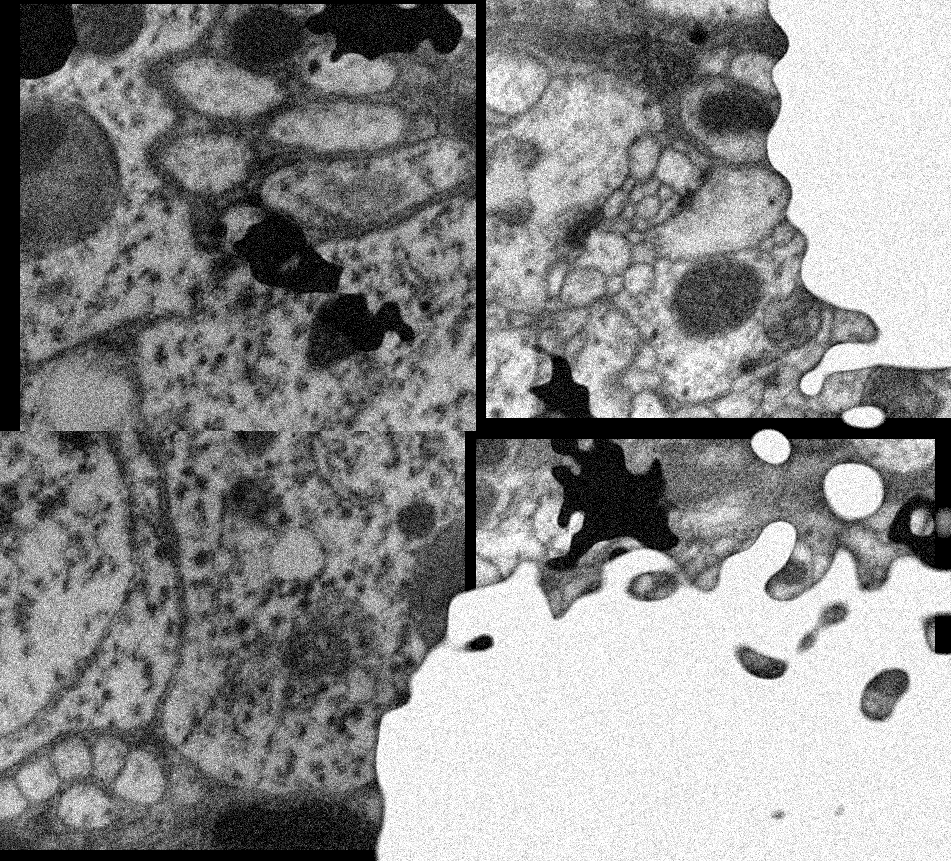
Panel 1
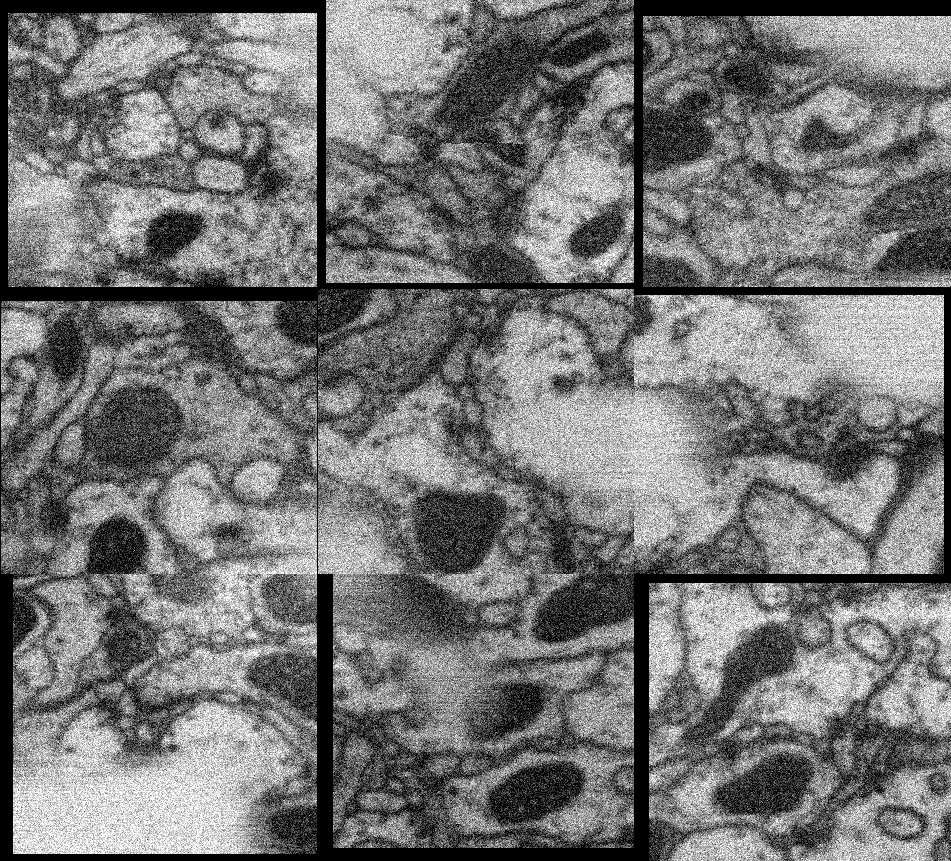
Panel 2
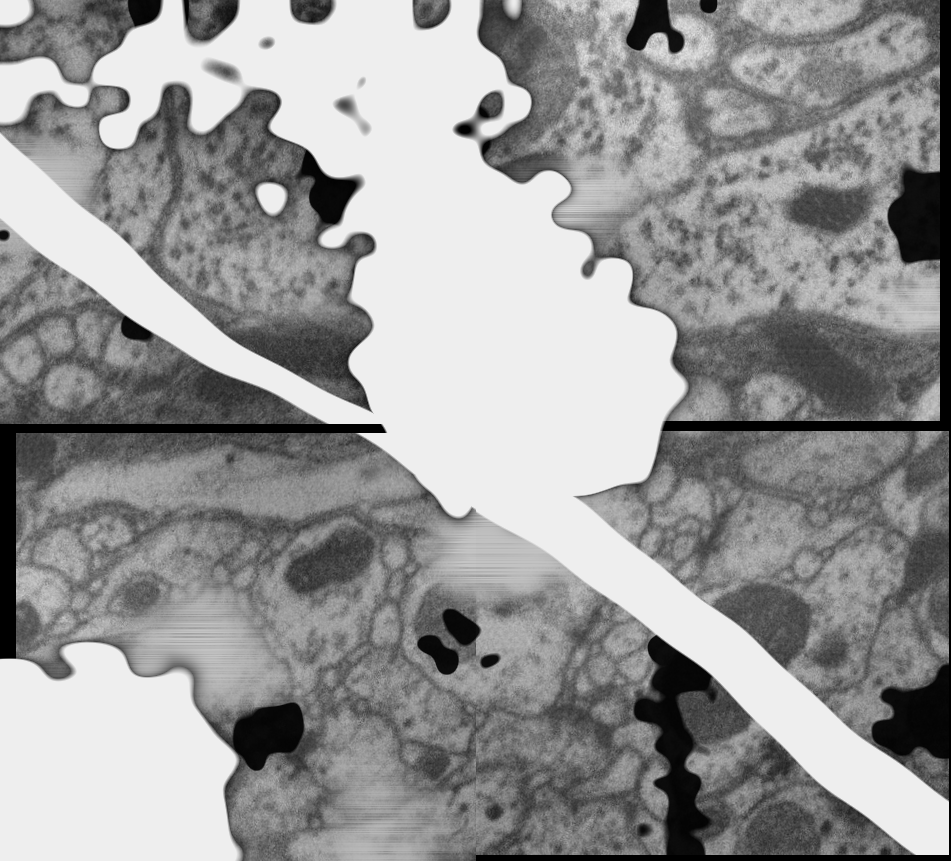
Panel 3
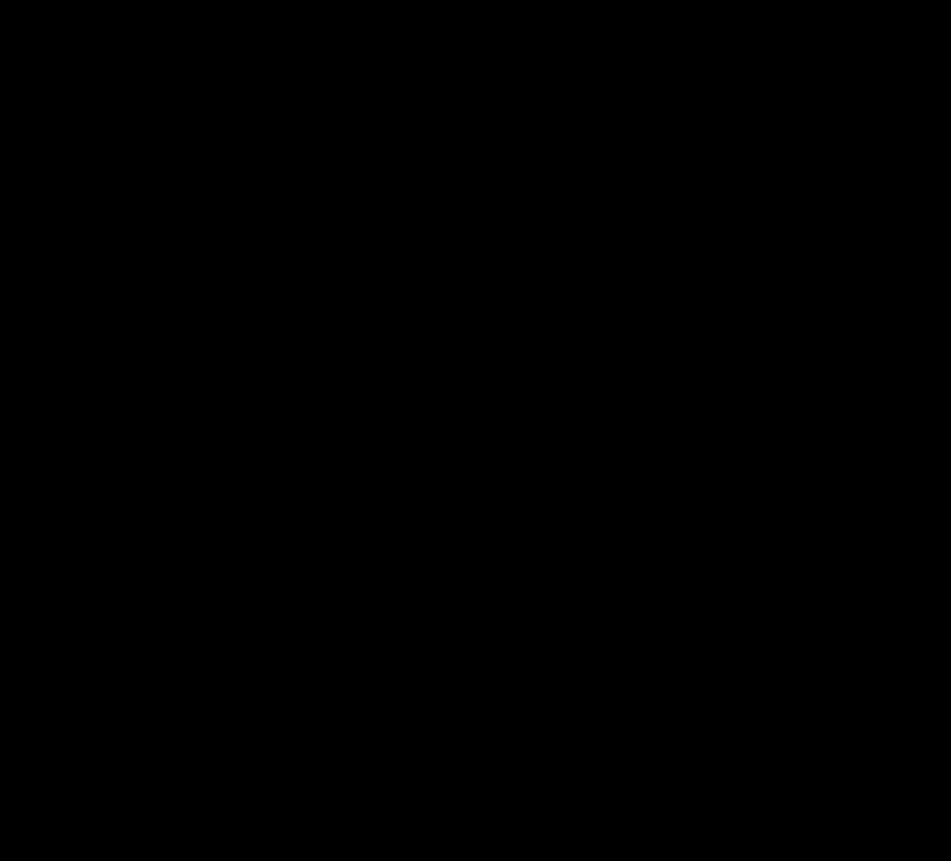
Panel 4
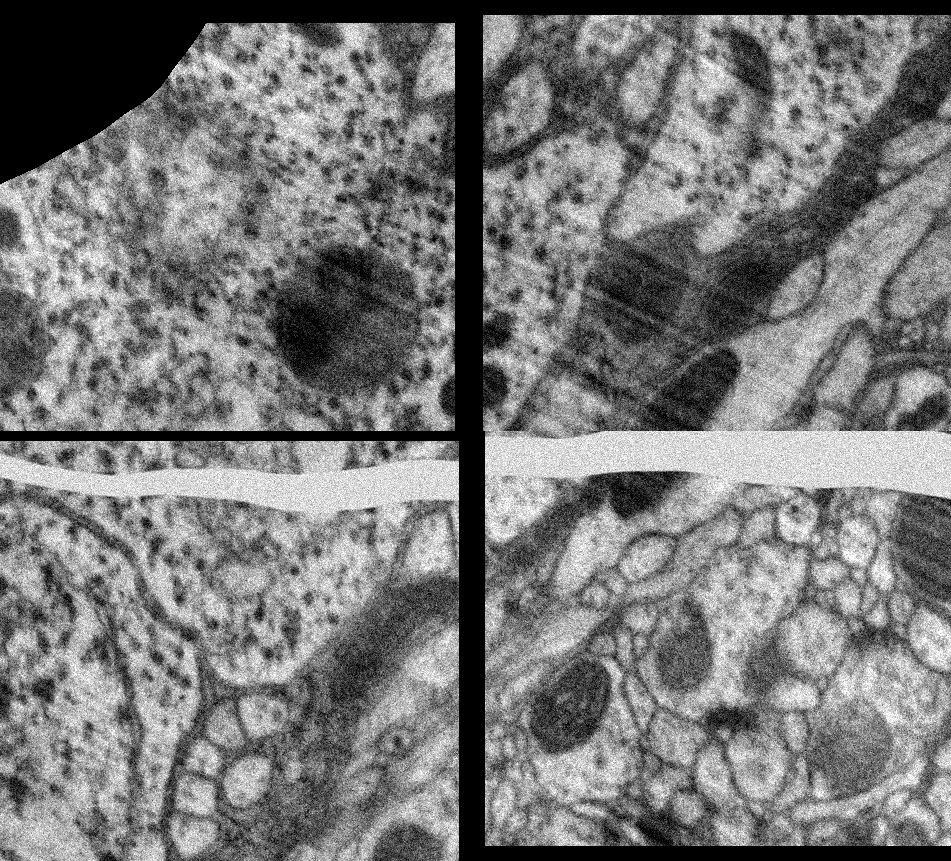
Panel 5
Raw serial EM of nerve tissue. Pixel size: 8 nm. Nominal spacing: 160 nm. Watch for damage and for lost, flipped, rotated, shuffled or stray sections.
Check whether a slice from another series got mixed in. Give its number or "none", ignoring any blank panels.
2

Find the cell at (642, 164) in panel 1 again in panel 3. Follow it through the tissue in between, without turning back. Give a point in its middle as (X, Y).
(655, 485)

